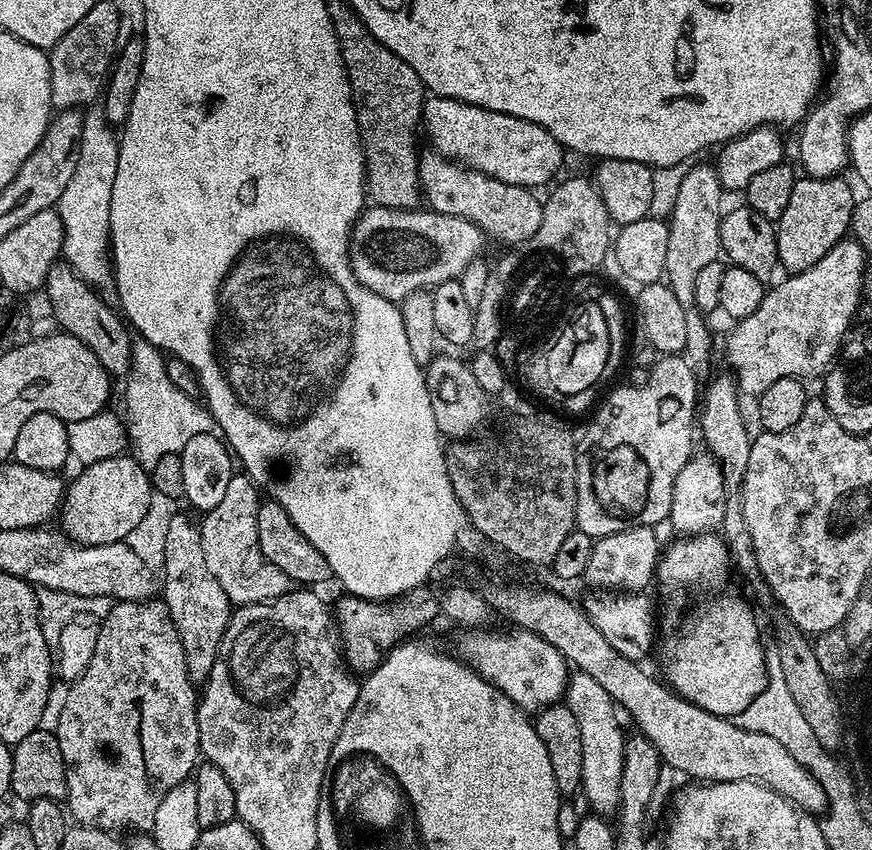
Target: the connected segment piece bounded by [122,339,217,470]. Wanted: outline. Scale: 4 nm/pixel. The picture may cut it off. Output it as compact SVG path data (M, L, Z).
M137 339L132 346L132 369L128 371L124 388L122 419L128 430L130 454L149 470L166 454L181 452L198 434L217 431L216 420L196 396L188 396L174 386L165 364L165 353L150 342Z

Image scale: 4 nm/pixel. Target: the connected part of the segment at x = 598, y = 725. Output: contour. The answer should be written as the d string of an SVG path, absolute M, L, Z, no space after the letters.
M573 671L568 677L568 688L562 697L563 703L574 713L574 719L578 721L580 733L582 733L582 796L588 799L588 804L593 813L615 813L620 806L619 787L622 783L622 770L624 758L624 744L626 733L620 729L620 716L617 704L612 700L604 687L586 673Z

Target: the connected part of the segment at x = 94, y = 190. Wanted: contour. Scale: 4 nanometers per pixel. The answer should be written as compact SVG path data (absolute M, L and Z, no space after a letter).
M99 111L88 112L84 117L82 142L78 166L62 190L58 211L64 231L63 259L92 287L101 300L108 302L115 297L116 280L112 276L110 255L110 194L114 190L114 174L118 174L120 142L113 125Z

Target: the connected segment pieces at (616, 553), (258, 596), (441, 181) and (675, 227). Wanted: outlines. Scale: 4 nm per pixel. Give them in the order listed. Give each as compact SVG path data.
M639 524L630 530L618 530L618 534L599 537L590 550L583 583L588 583L592 590L643 593L647 589L644 587L653 583L656 566L662 556L662 543L656 532L655 527Z
M233 474L218 506L203 513L201 520L204 521L198 524L207 565L232 606L266 604L290 591L288 575L271 564L258 546L258 510L261 503L258 485L246 474Z
M428 150L428 153L423 153L420 156L420 190L425 201L429 200L429 205L432 206L446 206L447 211L451 212L452 215L457 216L458 218L466 218L472 223L474 226L478 226L483 230L485 237L489 241L497 240L500 244L520 244L520 246L527 245L528 240L534 238L535 234L538 232L538 228L542 223L543 216L543 205L538 203L537 199L534 198L534 194L532 193L531 188L523 188L522 186L514 186L510 182L498 182L498 178L494 178L493 176L487 176L486 174L482 174L478 170L474 170L473 168L466 168L463 164L448 159L447 156L440 155L439 152L435 150Z
M711 163L695 164L689 167L686 178L682 178L682 187L678 190L674 210L666 220L669 241L663 275L666 277L668 287L674 290L674 298L682 302L682 310L686 314L686 346L683 355L697 373L703 374L708 368L708 359L712 356L712 332L704 321L707 319L694 302L694 281L709 262L719 260L722 256L720 245L722 189L718 174Z

